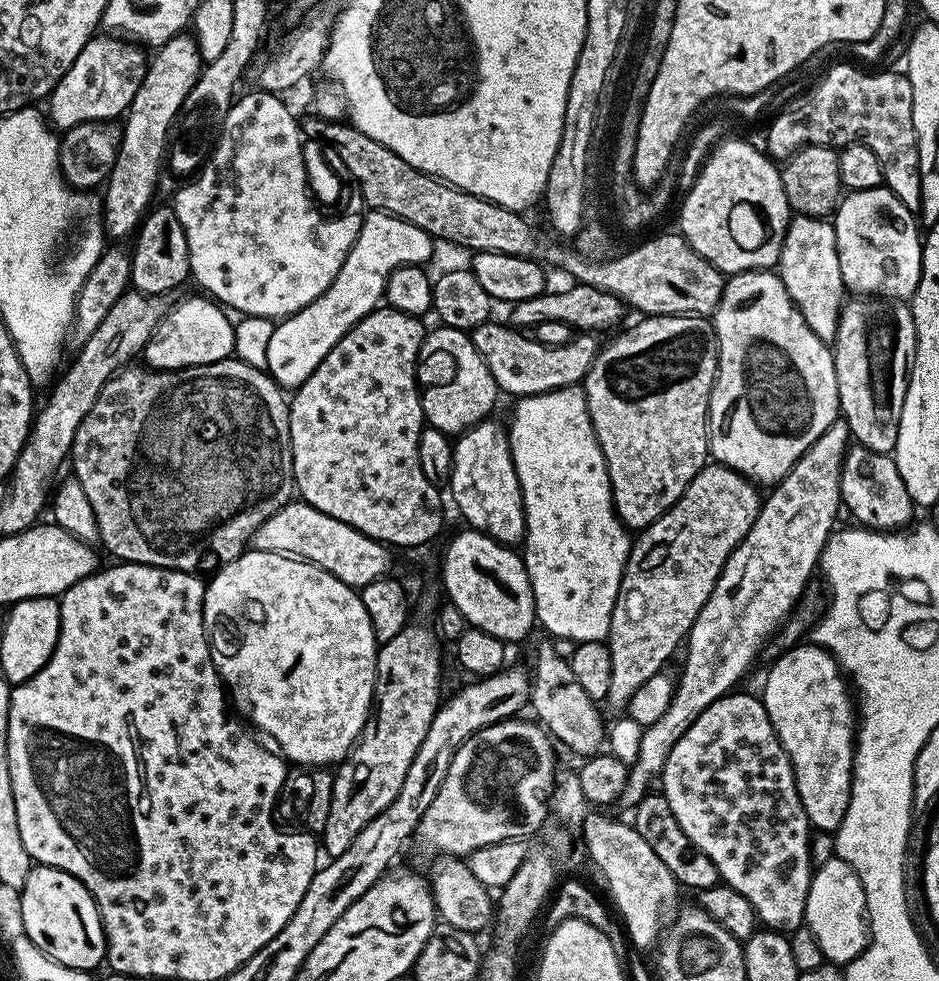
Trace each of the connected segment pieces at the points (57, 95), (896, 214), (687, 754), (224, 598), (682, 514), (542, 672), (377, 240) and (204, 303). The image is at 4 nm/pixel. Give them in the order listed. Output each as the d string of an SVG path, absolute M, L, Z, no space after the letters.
M112 34L93 36L86 46L82 46L82 54L74 58L74 66L66 70L52 95L47 97L47 115L50 120L52 115L51 123L57 129L67 130L79 124L112 122L115 116L123 117L130 102L134 102L134 94L138 94L138 86L144 77L146 55L143 51L143 47Z
M886 186L848 192L836 206L834 227L838 262L844 287L849 293L873 298L895 298L907 301L914 294L922 270L922 232L916 229L917 217Z
M733 690L728 695L718 698L718 702L714 702L706 710L702 710L700 717L690 726L690 730L686 730L686 734L682 734L682 738L678 738L678 742L674 742L674 750L670 750L670 758L666 758L664 763L662 794L666 798L666 802L670 802L670 810L678 822L678 826L682 826L686 838L690 838L690 842L694 842L694 846L698 846L698 850L702 850L702 854L706 854L706 858L710 858L710 862L714 862L721 881L728 887L738 890L738 894L742 894L742 898L746 898L746 902L750 902L750 906L756 911L757 921L769 929L791 934L795 928L801 927L805 923L804 908L807 906L807 892L810 890L814 873L813 833L810 831L806 810L802 806L802 798L798 794L796 775L792 772L792 760L780 744L778 734L770 722L770 714L766 714L763 699L759 695L747 696L746 693L740 691Z
M245 550L242 555L234 562L225 564L207 581L204 590L204 626L208 633L209 645L212 649L212 661L217 671L220 673L223 681L229 689L235 690L242 698L252 700L253 715L250 717L251 723L256 723L262 731L266 732L276 743L279 744L279 751L283 753L291 763L296 766L336 766L348 757L348 753L352 751L352 747L360 738L360 731L363 730L364 724L368 721L368 713L372 711L372 701L376 691L376 650L377 642L374 638L374 630L370 626L370 614L366 614L366 606L362 606L360 594L357 589L352 588L346 582L342 582L338 578L334 578L334 574L330 574L326 570L322 570L317 564L312 564L309 560L297 560L295 556L284 556L281 552L257 552L255 550Z
M709 462L688 483L678 502L674 502L666 514L659 516L650 526L639 529L624 564L624 577L614 602L606 641L610 650L610 690L606 707L610 711L623 713L634 694L638 694L638 690L646 686L650 678L661 675L665 671L664 663L675 654L676 647L679 644L681 647L687 641L694 618L698 618L702 606L706 606L706 598L710 598L720 571L742 538L746 538L750 526L754 526L761 503L761 489L747 476L727 468L725 464Z
M540 644L536 648L536 669L531 669L532 695L530 708L533 708L535 719L557 741L560 740L572 752L577 752L580 758L597 755L606 744L606 724L600 717L597 701L582 690L578 678L574 678L574 670L567 659L556 653L552 644Z
M369 211L360 221L360 233L354 242L354 246L348 251L344 265L340 273L330 282L330 286L314 302L310 302L302 310L298 310L292 316L283 317L276 324L274 334L270 334L270 346L266 346L266 360L268 362L267 373L284 390L295 390L310 378L310 374L330 354L330 350L355 326L359 320L366 318L371 312L381 307L384 299L384 287L388 281L388 275L407 264L427 265L427 260L432 256L433 237L422 231L418 226L406 222L397 216L391 216L389 212Z
M200 296L182 301L177 308L175 305L156 327L142 353L143 363L147 367L157 370L193 368L199 364L227 360L233 355L236 330L233 321L228 321L229 313L217 301Z

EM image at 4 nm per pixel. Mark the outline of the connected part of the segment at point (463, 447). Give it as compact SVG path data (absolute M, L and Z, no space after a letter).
M485 418L468 431L459 433L452 450L451 488L452 500L464 515L469 529L492 537L499 544L523 545L526 530L524 499L505 425Z

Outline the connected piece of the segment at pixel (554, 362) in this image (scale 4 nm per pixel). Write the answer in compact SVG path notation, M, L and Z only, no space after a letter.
M479 324L470 332L473 346L478 350L482 362L486 362L501 393L509 392L512 398L537 396L550 390L579 385L587 376L598 351L595 335L576 334L569 344L546 346L531 335L505 324Z

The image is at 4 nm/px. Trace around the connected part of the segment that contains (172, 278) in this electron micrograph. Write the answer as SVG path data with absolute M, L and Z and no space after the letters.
M153 207L144 217L138 231L135 233L134 241L136 245L131 245L131 287L135 291L147 296L164 296L172 292L185 279L190 276L190 250L186 246L186 234L182 230L182 222L178 222L175 207L168 208Z

